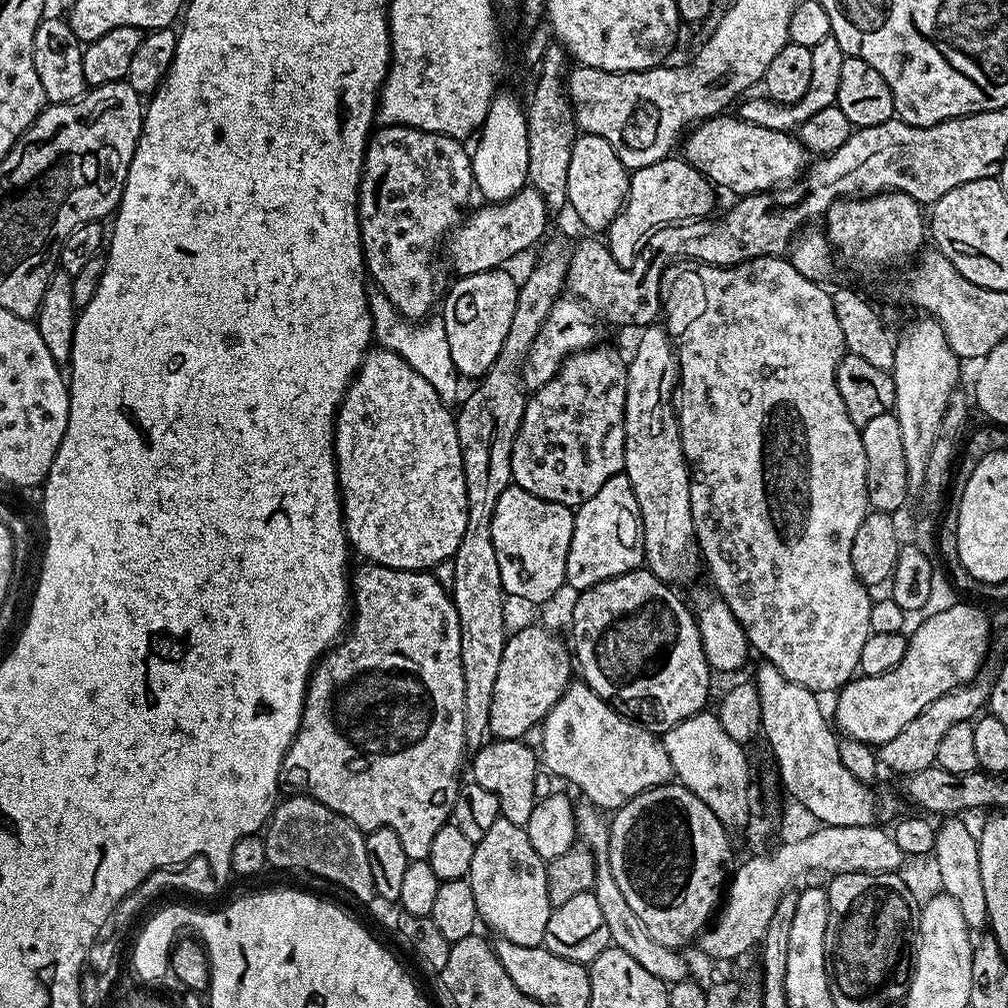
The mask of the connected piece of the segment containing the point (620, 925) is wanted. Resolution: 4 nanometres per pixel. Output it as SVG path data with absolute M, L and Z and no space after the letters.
M580 802L576 804L576 835L583 843L587 844L596 859L596 881L592 891L598 898L598 907L601 908L606 926L610 929L612 944L626 950L626 954L630 954L630 958L634 958L634 962L641 964L647 972L654 974L654 978L658 978L663 984L670 985L689 979L690 972L688 972L688 960L684 957L685 953L675 948L662 946L662 942L654 942L654 938L650 938L650 930L646 930L646 926L642 926L642 918L638 918L638 914L634 914L634 909L627 904L618 882L614 882L614 874L608 865L608 829L610 824L606 816L604 820L604 816L605 813L592 803Z

